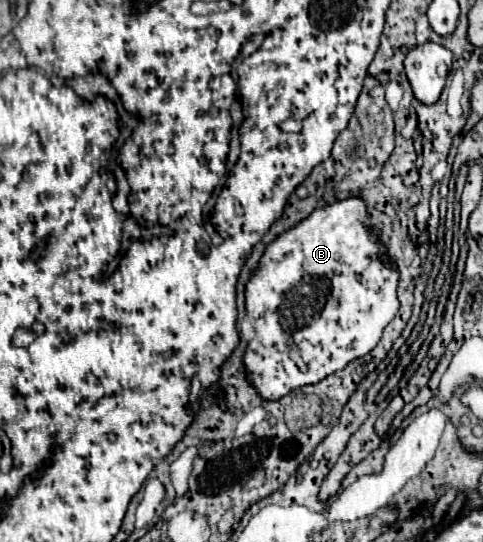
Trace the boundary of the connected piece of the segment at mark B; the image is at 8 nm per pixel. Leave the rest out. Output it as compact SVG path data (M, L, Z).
M347 197L347 199L335 201L331 205L325 205L323 209L315 209L299 225L295 225L293 229L289 229L287 233L277 237L269 245L269 251L265 251L265 255L261 257L261 267L257 269L257 275L253 275L253 279L247 283L247 291L245 291L247 317L253 325L253 329L255 329L255 339L247 345L247 351L245 351L245 369L249 373L249 381L257 387L257 391L261 393L263 399L269 399L269 401L279 399L279 397L287 395L289 391L293 391L297 387L319 383L327 375L345 369L353 359L359 359L359 357L367 355L379 343L383 329L387 327L387 323L399 311L399 299L397 299L399 273L397 273L397 269L391 269L389 265L385 265L385 261L381 259L381 247L383 245L379 243L379 237L373 233L373 229L367 225L367 219L369 219L367 205L361 197Z

